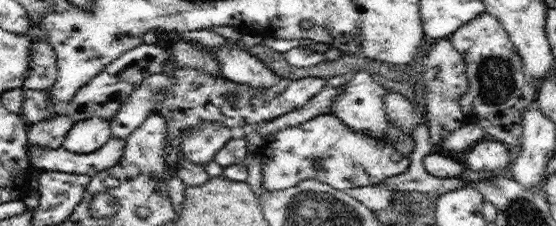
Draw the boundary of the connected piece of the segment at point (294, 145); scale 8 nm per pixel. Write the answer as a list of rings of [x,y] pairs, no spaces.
[[[333,113],[320,114],[302,124],[268,134],[259,151],[263,186],[272,191],[292,187],[304,179],[316,179],[342,190],[372,187],[385,178],[407,172],[411,161],[392,144],[384,140],[376,141],[368,133],[352,130]]]

